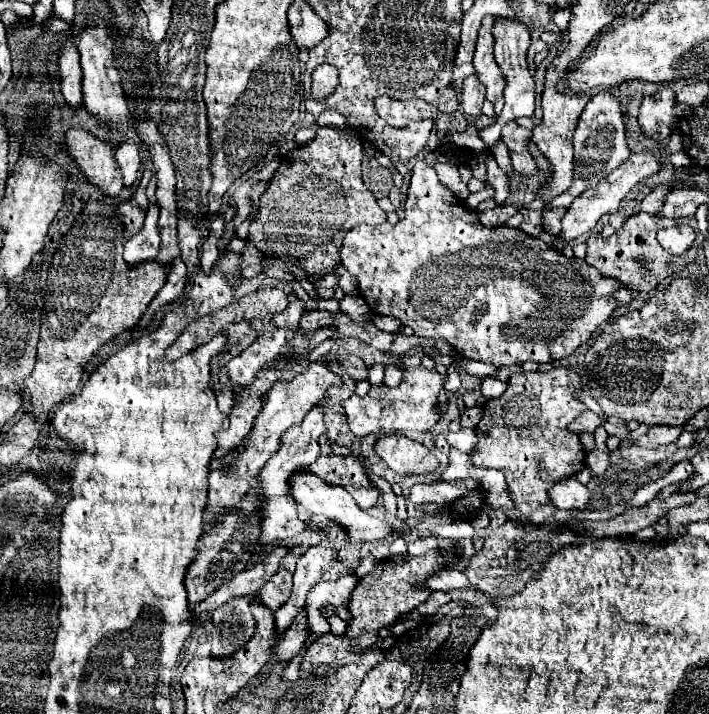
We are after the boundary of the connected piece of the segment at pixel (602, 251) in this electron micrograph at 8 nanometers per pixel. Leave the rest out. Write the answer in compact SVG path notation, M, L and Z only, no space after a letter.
M635 214L629 220L625 220L623 228L619 232L615 232L609 238L603 238L601 234L593 234L587 240L587 262L597 268L603 276L607 278L615 278L621 280L621 284L625 288L631 288L631 292L637 292L645 298L649 298L649 294L657 292L657 288L667 288L667 284L673 284L673 278L681 276L681 270L687 266L685 254L681 256L673 256L667 250L663 250L657 244L655 234L661 228L673 226L675 220L663 218L663 216L655 216L655 214Z

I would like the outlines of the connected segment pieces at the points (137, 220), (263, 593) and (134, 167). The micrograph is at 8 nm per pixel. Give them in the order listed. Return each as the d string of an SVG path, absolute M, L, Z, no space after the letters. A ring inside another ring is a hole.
M147 168L143 170L143 180L139 184L139 188L135 188L131 200L119 204L119 212L121 212L121 224L125 228L125 240L129 240L133 234L137 234L143 228L143 220L149 208L147 196L145 196L145 186L149 182L149 178L153 176L153 172L149 172Z
M277 572L269 582L263 584L263 588L259 590L257 598L259 598L259 602L263 606L267 606L269 610L275 612L279 606L283 606L289 600L291 586L293 586L293 580L291 578L283 578Z
M125 142L117 154L117 164L121 170L121 178L123 178L123 188L131 188L137 180L137 172L141 168L141 160L139 160L139 150L133 142Z

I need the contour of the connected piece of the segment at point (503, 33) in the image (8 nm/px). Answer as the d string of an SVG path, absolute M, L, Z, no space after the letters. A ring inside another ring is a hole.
M495 16L493 38L495 38L495 60L505 76L505 90L503 90L505 106L503 106L503 114L497 118L497 122L507 124L519 116L533 116L535 114L535 82L533 82L533 76L529 74L529 66L527 66L527 48L531 42L527 26L519 20L519 16L513 16L513 18Z

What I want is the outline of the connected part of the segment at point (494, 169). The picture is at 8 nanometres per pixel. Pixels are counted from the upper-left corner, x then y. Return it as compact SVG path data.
M486 157L486 171L489 176L489 184L495 188L495 200L497 204L503 204L509 196L509 178L501 170L493 157Z

